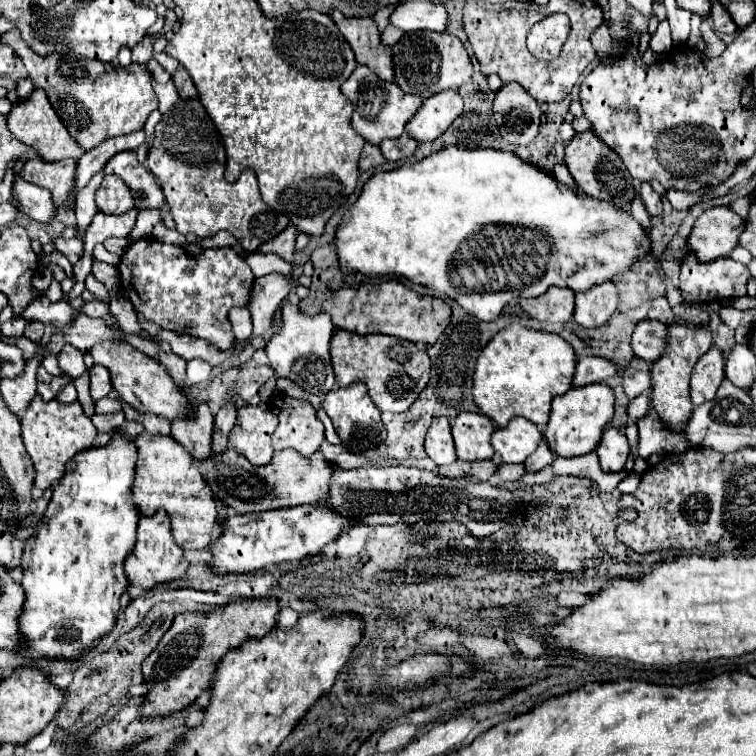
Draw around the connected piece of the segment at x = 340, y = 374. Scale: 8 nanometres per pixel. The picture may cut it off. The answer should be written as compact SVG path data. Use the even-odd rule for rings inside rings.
M337 331L331 339L331 365L339 387L347 387L353 381L363 381L375 407L391 413L403 413L411 407L417 395L425 389L431 371L427 353L417 349L417 345L411 341L387 335L359 337L347 331Z

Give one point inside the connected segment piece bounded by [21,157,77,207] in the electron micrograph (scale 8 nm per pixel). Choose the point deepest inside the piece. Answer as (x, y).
(57, 177)

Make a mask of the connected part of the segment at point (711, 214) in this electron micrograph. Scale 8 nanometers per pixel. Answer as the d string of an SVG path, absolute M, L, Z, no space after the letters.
M711 207L695 221L687 237L687 249L697 257L697 261L713 261L719 257L727 257L729 251L737 247L743 225L745 221L729 207Z

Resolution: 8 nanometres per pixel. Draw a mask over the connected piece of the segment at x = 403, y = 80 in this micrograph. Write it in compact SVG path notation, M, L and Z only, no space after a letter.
M411 31L407 33L405 41L397 41L393 47L393 69L395 69L395 83L405 91L427 99L443 89L457 89L467 83L473 75L471 59L463 47L463 43L447 33L435 31Z

